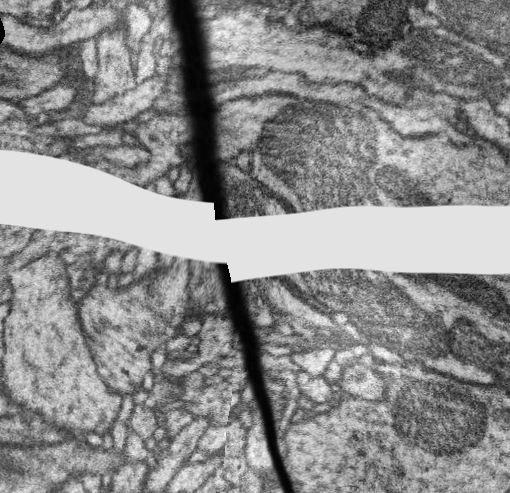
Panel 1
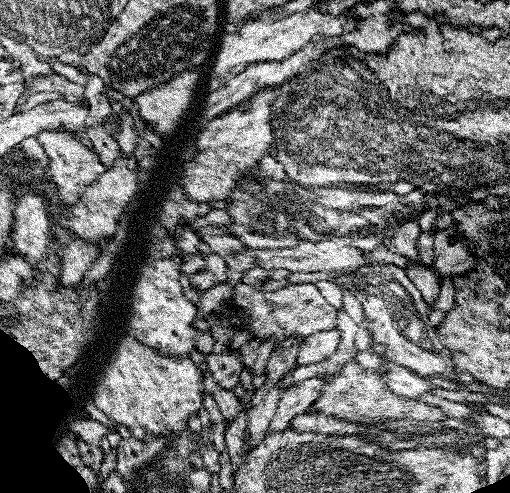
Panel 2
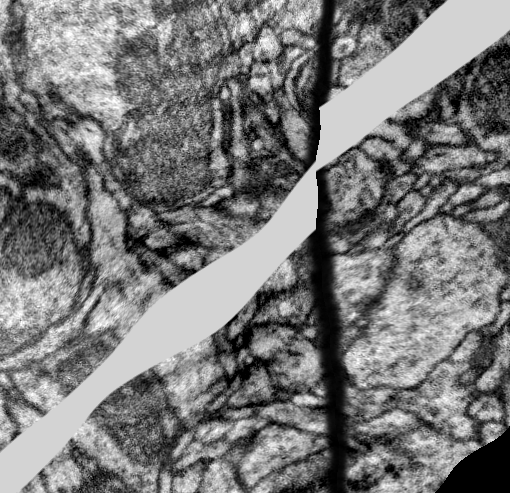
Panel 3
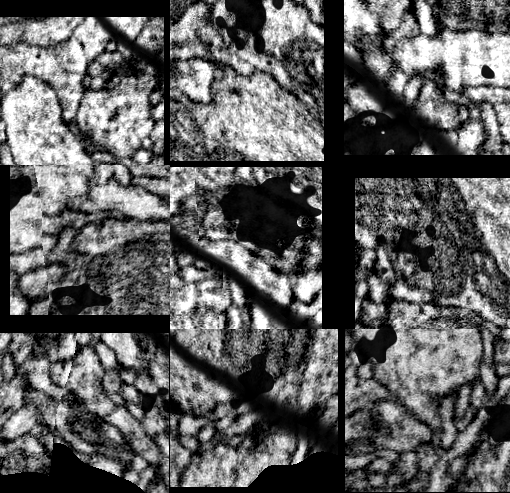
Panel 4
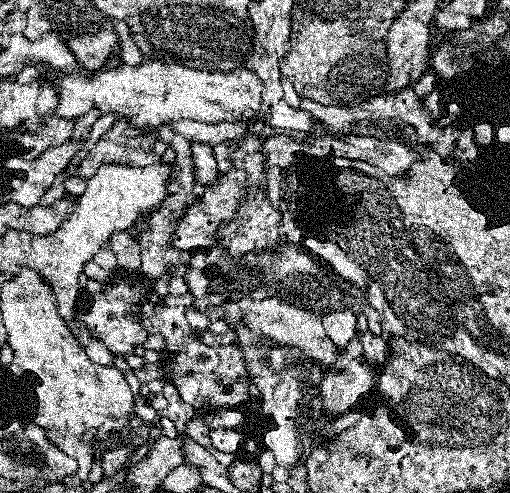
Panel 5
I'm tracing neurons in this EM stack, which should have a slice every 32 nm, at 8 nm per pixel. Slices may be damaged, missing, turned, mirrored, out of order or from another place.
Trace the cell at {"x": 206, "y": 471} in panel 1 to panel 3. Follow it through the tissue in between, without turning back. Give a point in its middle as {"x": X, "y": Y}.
{"x": 451, "y": 134}

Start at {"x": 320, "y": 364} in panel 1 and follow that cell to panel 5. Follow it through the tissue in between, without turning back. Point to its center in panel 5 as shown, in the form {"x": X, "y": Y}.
{"x": 341, "y": 326}

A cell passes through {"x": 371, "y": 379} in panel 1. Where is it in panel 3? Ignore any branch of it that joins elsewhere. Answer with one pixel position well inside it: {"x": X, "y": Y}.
{"x": 267, "y": 44}

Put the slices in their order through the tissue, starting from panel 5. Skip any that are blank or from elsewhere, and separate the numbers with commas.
5, 4, 3, 2, 1

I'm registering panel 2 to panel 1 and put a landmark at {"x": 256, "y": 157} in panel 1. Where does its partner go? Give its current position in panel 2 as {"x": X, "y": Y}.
{"x": 285, "y": 158}

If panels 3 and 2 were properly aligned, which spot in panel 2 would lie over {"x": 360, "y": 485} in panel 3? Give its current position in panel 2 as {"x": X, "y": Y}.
{"x": 35, "y": 289}

